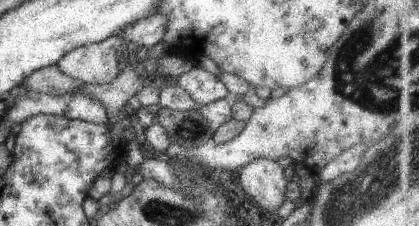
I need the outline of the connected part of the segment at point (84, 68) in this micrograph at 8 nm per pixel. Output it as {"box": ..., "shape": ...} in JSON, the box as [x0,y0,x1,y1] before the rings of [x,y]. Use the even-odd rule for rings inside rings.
{"box":[56,35,123,84],"shape":[[[112,35],[100,42],[73,48],[59,58],[56,66],[81,84],[109,83],[120,74],[117,60],[123,45],[121,38]]]}

